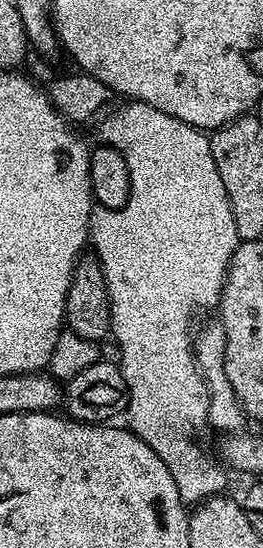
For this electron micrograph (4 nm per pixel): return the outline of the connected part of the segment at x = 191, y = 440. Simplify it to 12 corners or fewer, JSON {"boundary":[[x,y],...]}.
{"boundary":[[130,100],[98,134],[128,204],[91,217],[128,429],[183,502],[198,443],[194,321],[240,239],[209,137]]}

